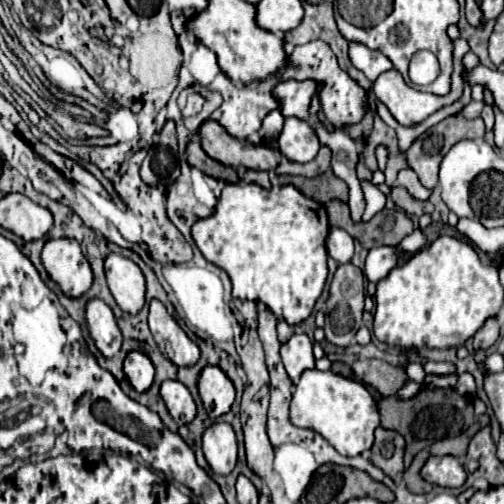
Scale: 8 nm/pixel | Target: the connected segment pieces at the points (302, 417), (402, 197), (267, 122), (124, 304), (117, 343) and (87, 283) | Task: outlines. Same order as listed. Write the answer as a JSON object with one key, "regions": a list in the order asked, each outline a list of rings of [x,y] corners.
{"regions":[[[[306,370],[296,384],[296,392],[292,396],[290,422],[294,426],[318,432],[342,456],[358,456],[372,448],[374,430],[380,426],[380,416],[376,402],[364,388],[364,384],[334,372]]],[[[402,186],[390,188],[390,198],[392,198],[392,202],[394,202],[398,208],[402,208],[406,214],[422,216],[422,214],[426,212],[426,204],[420,202],[420,200],[414,200],[414,198],[406,192],[406,188],[402,188]]],[[[280,108],[272,110],[272,112],[262,120],[260,138],[262,138],[264,142],[272,142],[272,140],[274,140],[274,138],[278,138],[278,134],[282,132],[282,124],[284,124],[282,110],[280,110]]],[[[108,254],[104,268],[108,288],[116,298],[116,304],[128,314],[138,314],[144,306],[144,290],[146,290],[142,270],[132,260],[120,254]]],[[[96,298],[90,300],[86,304],[86,322],[88,322],[90,336],[104,358],[112,358],[114,354],[120,352],[122,332],[116,324],[116,318],[108,304],[104,304],[102,300],[96,300]]],[[[48,240],[42,250],[42,264],[68,298],[80,298],[92,286],[92,268],[74,240]]]]}

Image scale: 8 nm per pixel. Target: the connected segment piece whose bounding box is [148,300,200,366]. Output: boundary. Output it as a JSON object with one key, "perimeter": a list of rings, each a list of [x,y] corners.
{"perimeter":[[[158,300],[150,302],[148,324],[160,352],[176,366],[194,366],[200,360],[200,348],[186,336],[178,322],[168,314],[166,306]]]}

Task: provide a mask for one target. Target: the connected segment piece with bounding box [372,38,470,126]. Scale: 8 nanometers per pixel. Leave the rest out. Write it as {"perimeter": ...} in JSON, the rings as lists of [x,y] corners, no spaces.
{"perimeter":[[[458,38],[454,40],[454,74],[452,74],[452,90],[448,96],[432,96],[430,92],[420,92],[416,88],[410,88],[408,84],[404,84],[404,78],[394,70],[388,70],[384,74],[378,76],[378,80],[374,82],[374,88],[372,92],[378,96],[378,100],[382,104],[386,104],[386,108],[390,110],[390,114],[402,124],[402,126],[414,126],[414,124],[420,124],[422,120],[426,120],[430,114],[434,114],[436,110],[444,108],[444,106],[450,106],[454,104],[456,100],[460,100],[462,96],[462,90],[464,90],[464,80],[462,80],[462,58],[464,54],[470,50],[468,42],[464,38]]]}

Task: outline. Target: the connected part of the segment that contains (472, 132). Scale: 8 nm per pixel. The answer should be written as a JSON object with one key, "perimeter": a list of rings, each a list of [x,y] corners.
{"perimeter":[[[460,114],[450,116],[414,140],[406,152],[408,166],[418,174],[420,184],[432,190],[438,182],[438,166],[446,152],[460,140],[474,140],[480,136],[484,136],[482,118],[466,120]]]}

